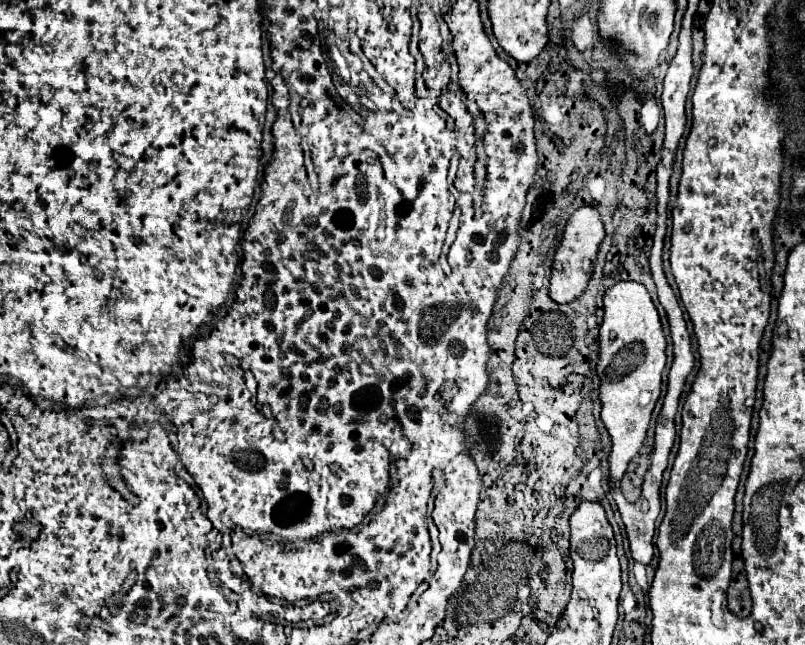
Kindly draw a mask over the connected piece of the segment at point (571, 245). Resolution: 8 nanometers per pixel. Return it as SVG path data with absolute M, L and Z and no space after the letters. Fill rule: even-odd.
M585 206L585 208L575 210L575 214L567 222L565 238L555 254L555 264L553 264L553 274L551 274L549 296L557 304L573 302L587 290L587 284L593 276L593 266L595 266L597 252L599 252L603 238L605 238L605 226L603 226L599 210L595 206Z

